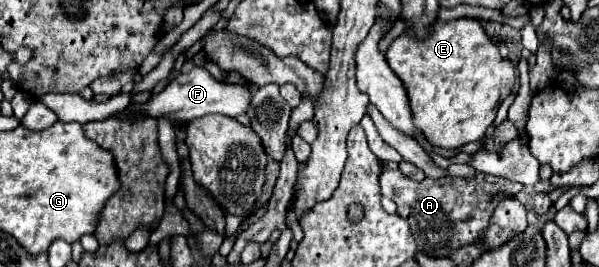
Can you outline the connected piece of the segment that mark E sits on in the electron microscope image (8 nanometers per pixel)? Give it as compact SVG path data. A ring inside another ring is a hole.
M468 17L452 21L436 19L436 23L432 23L432 27L428 29L426 37L418 37L412 31L404 31L388 47L386 61L390 69L402 79L408 91L410 107L414 113L414 125L420 127L420 131L426 135L426 139L432 145L444 149L454 149L464 143L482 139L486 129L494 123L500 103L512 93L516 81L514 63L498 53L498 49L492 45L490 37L486 35L482 23L478 19L468 19Z

